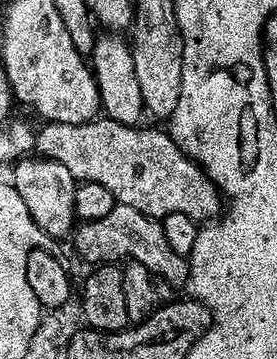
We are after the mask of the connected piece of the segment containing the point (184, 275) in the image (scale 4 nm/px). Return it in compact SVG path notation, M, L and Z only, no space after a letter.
M117 205L114 213L110 213L106 217L102 217L102 221L94 221L93 223L84 223L83 226L75 232L76 247L80 250L80 255L84 259L89 259L92 265L112 265L117 261L135 261L146 265L146 269L150 269L150 273L156 276L157 280L168 283L184 283L187 284L190 279L190 263L183 255L179 255L170 247L169 241L166 239L163 222L147 219L142 213L138 213L138 209L130 209Z

